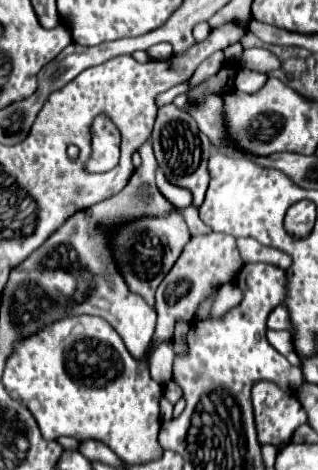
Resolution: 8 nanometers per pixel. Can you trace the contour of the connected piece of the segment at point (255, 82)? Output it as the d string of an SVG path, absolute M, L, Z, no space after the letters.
M241 67L239 73L237 73L235 89L253 95L253 93L257 93L265 83L267 83L267 75L265 75L265 73L257 73L257 71L251 71L251 69Z

